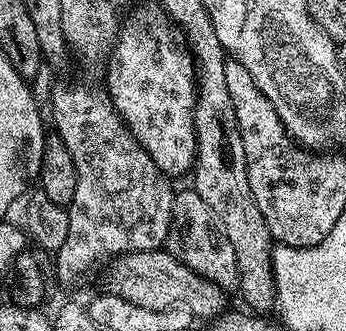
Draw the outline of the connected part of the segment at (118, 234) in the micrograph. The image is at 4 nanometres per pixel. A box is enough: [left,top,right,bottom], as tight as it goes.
[48,78,175,286]

